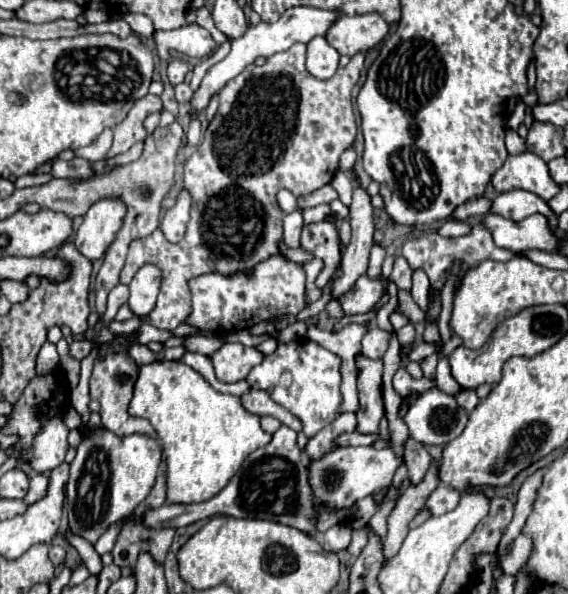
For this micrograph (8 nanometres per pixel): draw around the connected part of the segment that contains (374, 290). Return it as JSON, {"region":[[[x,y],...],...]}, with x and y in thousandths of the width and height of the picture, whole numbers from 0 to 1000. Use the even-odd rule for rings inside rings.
{"region":[[[637,463],[623,487],[616,487],[599,507],[609,530],[637,530],[658,524],[662,510],[676,497],[676,480],[669,470],[655,470],[648,463]]]}

